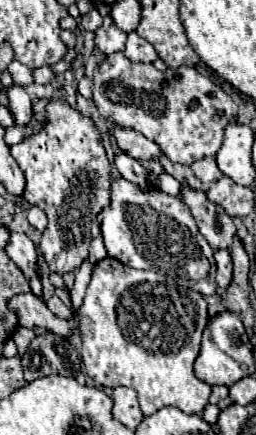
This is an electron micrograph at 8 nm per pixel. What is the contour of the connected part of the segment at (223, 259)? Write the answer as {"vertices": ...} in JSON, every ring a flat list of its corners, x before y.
{"vertices":[[216,250,214,252,216,260,216,282,218,282,218,292,224,292,232,280,232,260,230,260,230,250]]}

